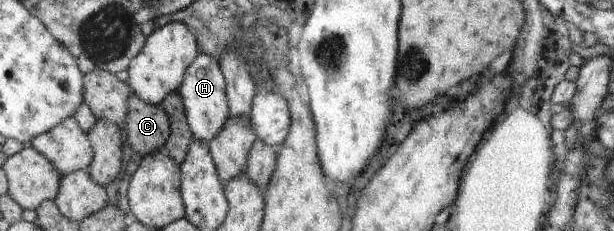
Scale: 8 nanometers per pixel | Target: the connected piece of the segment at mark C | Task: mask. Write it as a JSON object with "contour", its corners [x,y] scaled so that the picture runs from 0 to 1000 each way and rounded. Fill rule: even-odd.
{"contour":[[[218,403],[207,446],[205,597],[215,649],[230,680],[267,654],[277,589],[277,519],[264,455],[241,450]]]}

